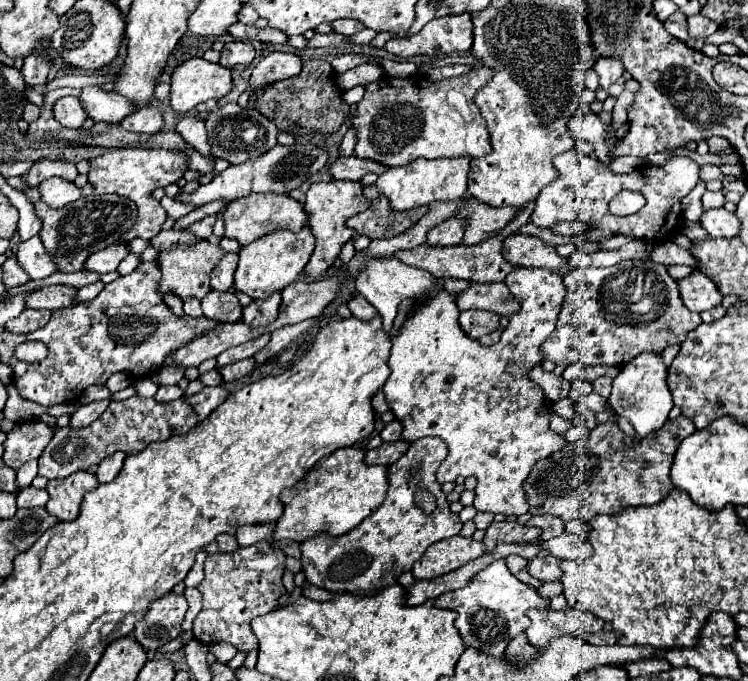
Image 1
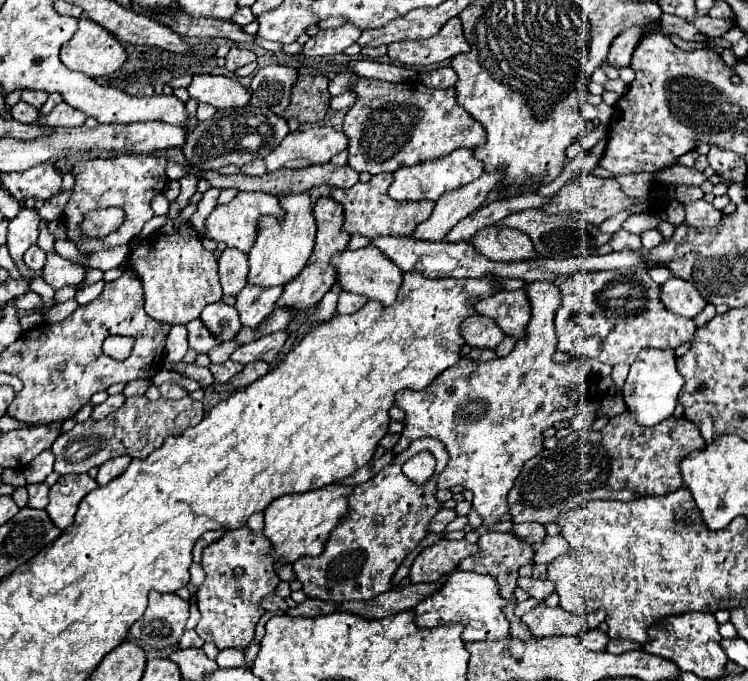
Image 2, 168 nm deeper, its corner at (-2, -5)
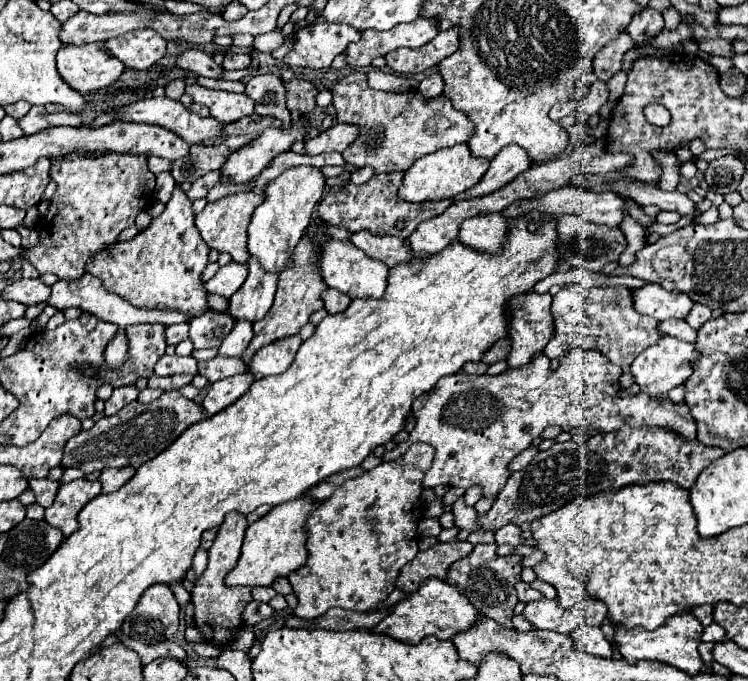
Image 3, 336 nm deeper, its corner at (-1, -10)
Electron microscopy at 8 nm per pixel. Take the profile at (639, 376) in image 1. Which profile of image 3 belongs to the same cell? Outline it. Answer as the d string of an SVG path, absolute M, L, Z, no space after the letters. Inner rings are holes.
M663 336L657 344L649 346L647 350L643 350L631 364L631 374L635 378L635 384L641 388L641 392L649 394L649 396L665 396L669 394L671 388L681 386L689 376L691 376L691 364L693 360L697 360L697 352L695 346L683 340L677 340L673 336Z

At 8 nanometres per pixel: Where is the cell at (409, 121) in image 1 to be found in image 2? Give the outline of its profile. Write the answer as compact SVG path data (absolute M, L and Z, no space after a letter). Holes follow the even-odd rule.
M358 77L358 83L354 83L350 91L356 93L356 101L344 117L344 133L350 139L348 165L356 171L368 171L370 175L394 173L400 167L410 167L422 161L444 157L460 147L476 149L486 143L484 127L456 103L454 89L430 89L418 81L388 83L388 81Z

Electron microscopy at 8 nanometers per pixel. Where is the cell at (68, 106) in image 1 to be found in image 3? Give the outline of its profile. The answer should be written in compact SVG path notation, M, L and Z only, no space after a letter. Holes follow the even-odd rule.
M33 106L25 118L19 120L19 126L23 128L25 134L35 134L41 130L55 126L73 126L81 125L81 117L77 113L62 111L48 113L45 106Z

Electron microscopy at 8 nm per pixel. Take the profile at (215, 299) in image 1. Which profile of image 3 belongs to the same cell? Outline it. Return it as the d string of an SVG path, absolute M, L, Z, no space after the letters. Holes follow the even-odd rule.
M205 312L189 322L189 338L197 350L205 348L219 348L225 336L233 330L235 320L227 312Z

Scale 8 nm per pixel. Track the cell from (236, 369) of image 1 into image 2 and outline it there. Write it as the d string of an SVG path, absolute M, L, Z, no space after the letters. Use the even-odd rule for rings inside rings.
M226 361L226 363L218 363L218 365L214 365L214 363L210 363L210 371L212 371L212 375L214 375L214 381L216 383L228 383L236 373L240 373L242 371L242 363L234 363L234 361Z

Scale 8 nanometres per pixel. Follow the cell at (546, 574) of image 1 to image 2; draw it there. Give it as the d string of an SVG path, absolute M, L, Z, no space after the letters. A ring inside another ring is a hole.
M520 577L518 579L518 587L524 589L530 597L544 601L552 591L554 591L554 583L548 579L532 579L532 577Z

